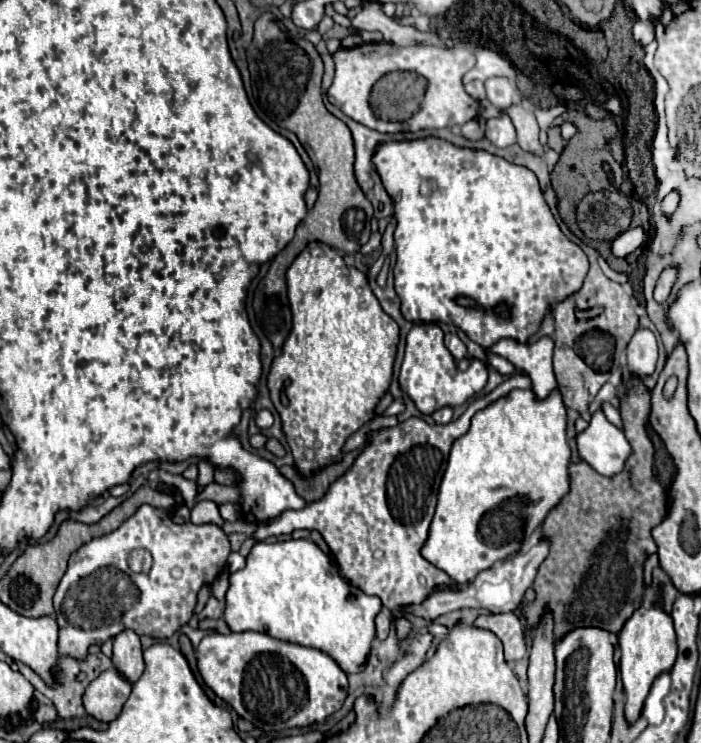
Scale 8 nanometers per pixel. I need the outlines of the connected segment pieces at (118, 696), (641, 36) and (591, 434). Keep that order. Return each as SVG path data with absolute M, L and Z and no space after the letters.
M116 668L104 670L88 686L84 708L96 720L112 722L120 714L126 698L130 696L130 690L132 690L132 684Z
M638 20L638 22L634 24L632 32L634 32L634 40L636 40L640 46L646 46L646 44L650 44L650 42L654 40L654 24L652 24L652 22L642 22L642 20Z
M598 410L588 428L578 434L578 452L596 472L604 476L614 476L624 470L632 448L622 430L610 424L602 410Z

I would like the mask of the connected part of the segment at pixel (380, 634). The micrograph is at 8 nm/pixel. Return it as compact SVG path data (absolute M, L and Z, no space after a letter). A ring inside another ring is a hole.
M382 610L382 612L376 616L376 638L378 638L378 640L386 640L388 630L390 630L390 616L388 616L386 610Z

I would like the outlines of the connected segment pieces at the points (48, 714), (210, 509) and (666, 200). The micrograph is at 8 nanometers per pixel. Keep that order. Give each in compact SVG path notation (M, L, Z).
M38 706L38 710L36 710L36 722L40 722L40 724L52 722L56 716L58 714L56 714L54 706Z
M200 500L194 508L192 508L192 516L190 520L194 524L216 524L216 526L224 526L224 518L218 512L218 506L210 500Z
M672 190L668 196L664 196L664 198L658 202L660 212L662 212L668 220L674 216L674 212L676 212L678 204L680 204L680 194L678 194L678 190Z

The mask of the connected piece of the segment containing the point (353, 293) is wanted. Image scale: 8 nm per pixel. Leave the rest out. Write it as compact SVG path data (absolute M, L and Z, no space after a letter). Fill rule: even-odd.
M310 242L288 268L286 282L292 330L282 346L282 354L272 362L268 390L282 418L282 430L288 446L292 448L296 468L302 474L310 474L314 468L340 458L346 438L374 418L374 408L392 380L392 364L400 332L398 324L382 310L378 298L370 290L366 274L356 268L348 268L344 258L326 244ZM306 450L314 452L312 462L306 460Z

